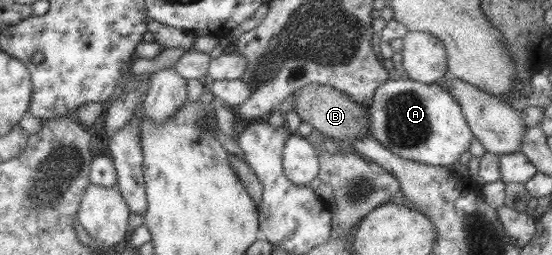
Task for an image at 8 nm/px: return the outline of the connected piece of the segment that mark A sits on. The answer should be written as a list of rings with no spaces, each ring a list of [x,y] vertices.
[[[390,75],[374,90],[367,114],[371,138],[390,153],[426,166],[452,166],[458,156],[468,151],[473,135],[458,102],[436,83],[425,85]]]

